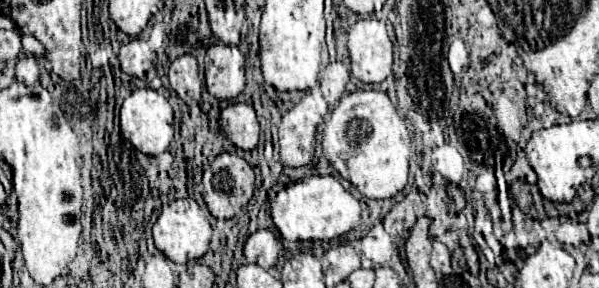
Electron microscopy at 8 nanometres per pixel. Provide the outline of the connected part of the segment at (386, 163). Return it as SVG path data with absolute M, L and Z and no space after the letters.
M356 90L340 98L322 136L324 156L366 198L392 198L408 184L410 134L384 92Z

